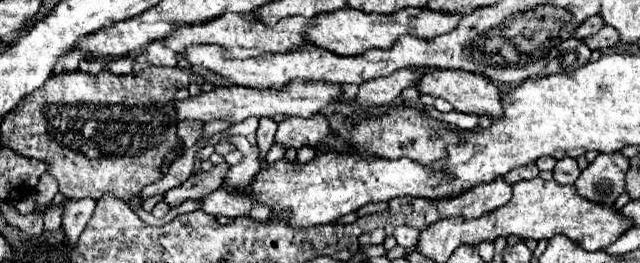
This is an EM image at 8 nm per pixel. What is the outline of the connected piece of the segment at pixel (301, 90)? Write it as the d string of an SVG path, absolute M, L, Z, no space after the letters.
M293 81L285 89L253 89L253 87L219 87L209 93L201 93L199 97L189 97L185 101L175 101L177 117L179 119L197 119L197 121L211 121L211 119L225 119L229 123L239 123L247 119L249 115L253 117L275 117L275 115L285 115L285 117L313 117L317 115L323 107L331 105L337 101L341 93L341 85L327 85L327 83L299 83Z

